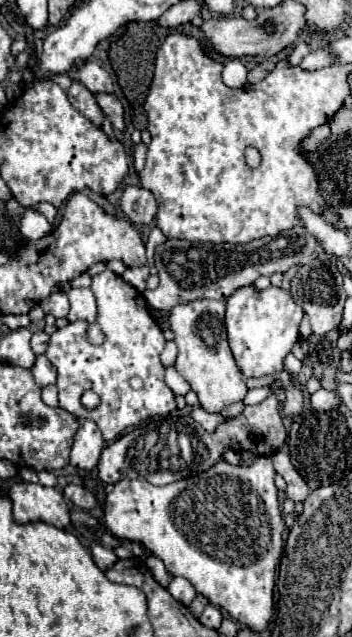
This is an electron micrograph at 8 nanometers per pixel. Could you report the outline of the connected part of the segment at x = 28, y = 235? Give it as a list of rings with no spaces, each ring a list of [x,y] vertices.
[[[25,207],[25,211],[21,213],[19,231],[23,239],[41,239],[43,235],[47,235],[47,231],[51,231],[51,223],[33,207]]]

